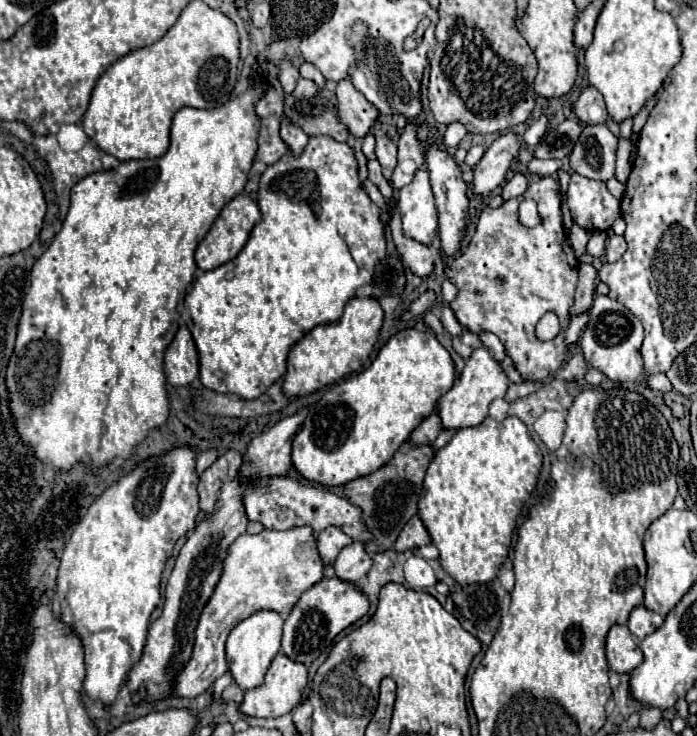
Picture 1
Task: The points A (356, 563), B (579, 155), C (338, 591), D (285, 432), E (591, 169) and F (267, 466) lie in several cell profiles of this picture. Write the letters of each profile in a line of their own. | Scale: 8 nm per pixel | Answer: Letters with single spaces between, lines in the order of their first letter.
A
B E
C
D F

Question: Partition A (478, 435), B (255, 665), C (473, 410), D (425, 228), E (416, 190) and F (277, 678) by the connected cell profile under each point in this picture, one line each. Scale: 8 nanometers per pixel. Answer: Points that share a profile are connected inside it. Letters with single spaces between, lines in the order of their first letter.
A
B
C
D E
F

